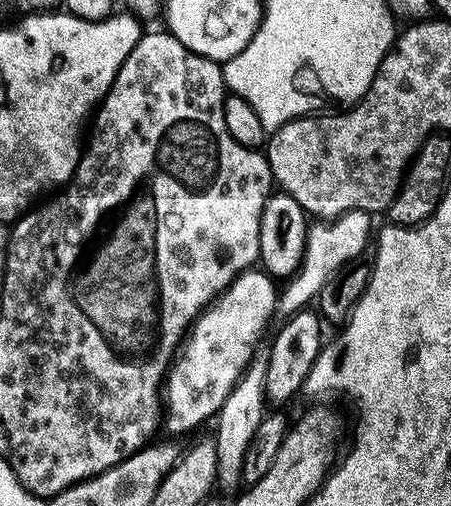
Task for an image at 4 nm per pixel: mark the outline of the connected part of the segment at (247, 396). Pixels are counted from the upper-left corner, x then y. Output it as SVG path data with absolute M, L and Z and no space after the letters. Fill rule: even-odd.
M256 357L247 368L246 374L233 388L229 400L217 415L219 422L219 480L218 485L227 490L235 490L244 481L245 467L248 463L248 454L254 444L258 429L269 414L267 400L267 358Z

